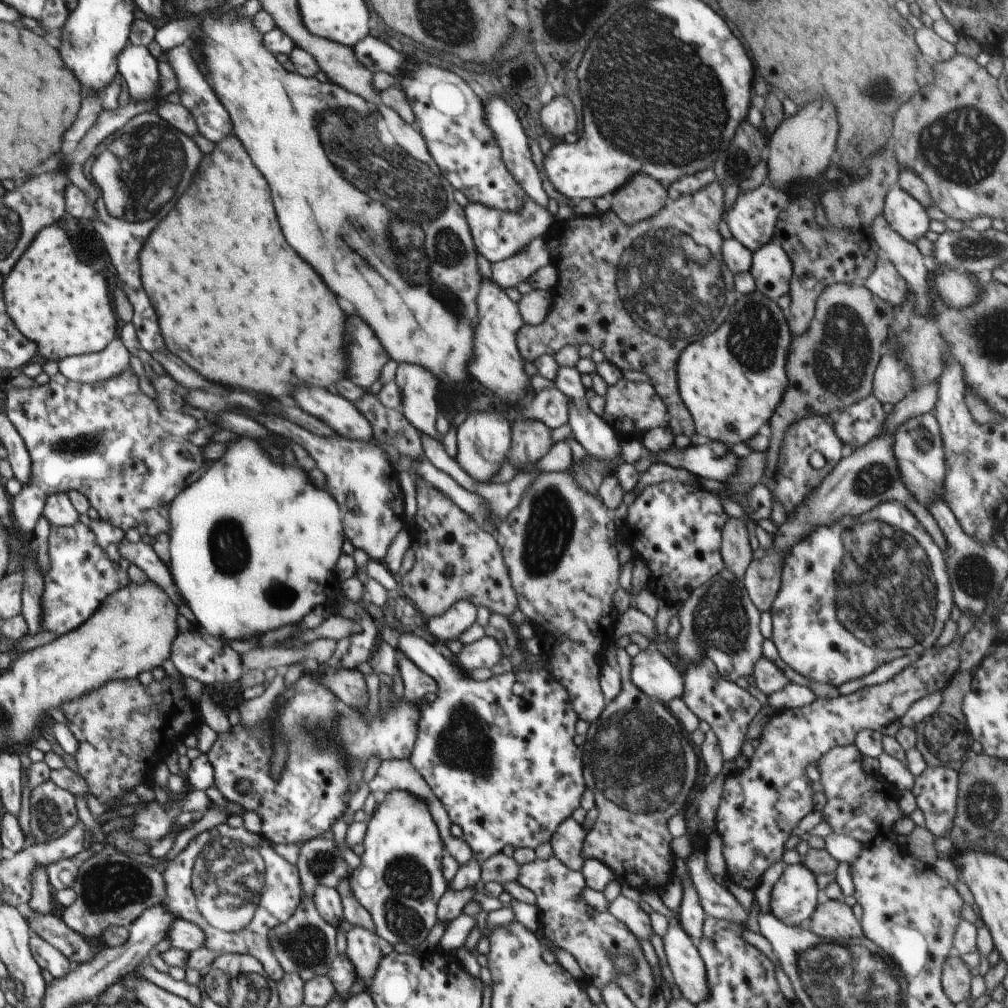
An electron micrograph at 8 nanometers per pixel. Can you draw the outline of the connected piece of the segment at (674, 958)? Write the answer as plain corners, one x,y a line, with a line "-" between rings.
668,917
669,928
662,937
670,970
683,997
693,1005
711,997
707,972
697,945
679,925
676,917

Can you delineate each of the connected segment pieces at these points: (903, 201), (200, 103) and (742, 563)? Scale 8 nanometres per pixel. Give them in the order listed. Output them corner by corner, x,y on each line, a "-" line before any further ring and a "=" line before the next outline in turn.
892,186
884,204
883,219
903,239
914,243
918,238
926,237
931,218
926,209
902,187
=
189,43
174,47
167,52
167,61
172,65
179,82
179,98
182,103
192,114
197,122
199,134
208,138
212,142
219,143
226,136
232,134
232,122
226,112
226,108
220,104
218,96
210,88
210,84
204,80
202,72
198,70
198,62
195,53
190,50
=
730,517
721,531
721,555
724,568
743,582
747,568
753,560
753,549
748,539
746,524
743,518

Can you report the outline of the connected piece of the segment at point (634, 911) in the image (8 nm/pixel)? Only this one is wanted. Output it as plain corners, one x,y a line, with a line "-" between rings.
621,894
609,903
607,912
623,922
638,940
651,940
654,931
650,925
649,914
637,902

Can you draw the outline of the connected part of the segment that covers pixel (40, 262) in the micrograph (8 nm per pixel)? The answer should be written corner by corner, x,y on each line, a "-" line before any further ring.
57,225
38,234
6,278
3,290
8,313
21,333
41,346
42,362
97,353
116,340
118,322
106,280
94,268
78,262
68,234

